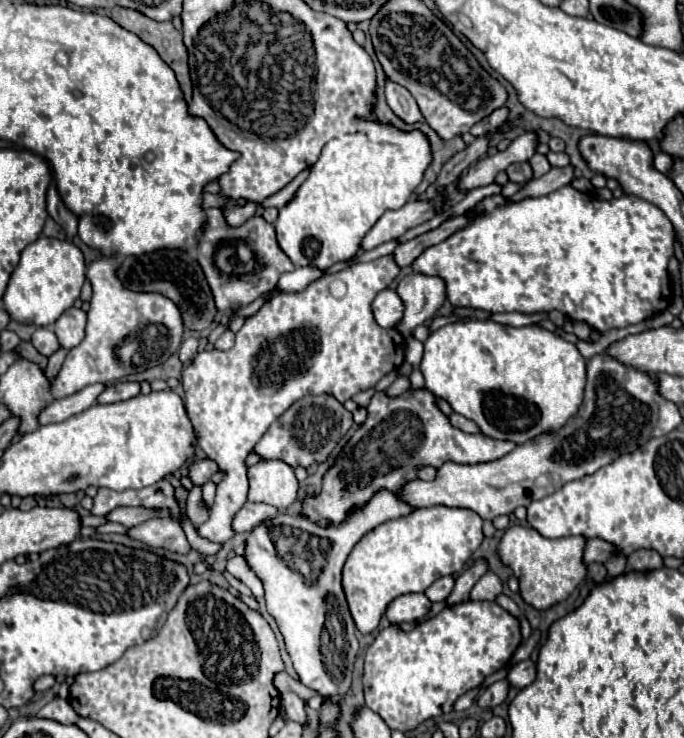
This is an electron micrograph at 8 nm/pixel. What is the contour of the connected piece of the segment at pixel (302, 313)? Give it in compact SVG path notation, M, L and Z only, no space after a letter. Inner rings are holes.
M387 254L373 262L357 262L335 274L325 274L299 294L277 294L245 320L231 350L203 350L183 370L181 384L185 390L185 408L197 444L207 458L215 460L219 468L225 470L223 482L217 484L217 496L209 510L209 520L197 530L203 538L223 544L235 536L231 522L247 502L249 490L247 466L243 460L267 432L271 422L295 400L307 394L333 394L339 402L345 402L357 392L373 388L385 374L403 364L405 338L395 328L381 328L371 312L373 298L385 290L397 274L399 266L395 264L393 254ZM337 282L345 286L343 294L337 290L333 292ZM293 328L315 332L319 336L319 350L297 368L295 374L285 372L281 382L259 386L253 376L257 350L261 350L261 344L271 342L281 334L289 334Z

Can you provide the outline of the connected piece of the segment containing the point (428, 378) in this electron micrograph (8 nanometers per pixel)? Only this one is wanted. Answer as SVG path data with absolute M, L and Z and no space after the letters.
M491 320L457 322L435 330L425 342L419 370L423 372L425 388L447 400L457 414L473 420L481 434L495 440L511 440L515 444L529 442L539 434L547 434L547 430L559 430L559 426L579 410L587 380L585 358L575 344L539 326L513 328Z

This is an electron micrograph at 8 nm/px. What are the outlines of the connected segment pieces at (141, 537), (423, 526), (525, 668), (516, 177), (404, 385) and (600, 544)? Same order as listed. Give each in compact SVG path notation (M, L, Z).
M151 518L127 530L127 536L151 548L167 548L177 554L189 554L191 546L181 524L173 518Z
M431 506L431 508L417 508L403 518L387 520L387 522L375 526L375 530L369 530L355 544L355 548L351 550L351 554L345 562L345 568L343 568L343 590L345 590L349 610L351 610L351 616L357 624L357 628L363 634L373 632L379 626L379 620L385 614L387 604L393 598L397 598L401 594L409 594L409 592L425 592L435 580L449 576L449 574L451 576L459 574L463 570L463 566L467 564L467 560L471 558L471 554L483 542L481 526L483 526L483 520L473 510Z
M523 660L523 662L515 664L507 674L507 682L513 688L525 688L533 680L535 680L535 664L531 660Z
M529 162L511 164L505 172L507 172L509 180L511 180L511 182L517 182L517 184L527 184L527 182L533 178L533 170L531 170Z
M399 376L385 392L387 392L387 396L389 398L395 398L395 396L399 396L399 394L403 394L405 390L409 388L409 378L405 378L405 376Z
M591 538L587 540L587 546L585 546L585 564L607 562L615 554L617 554L617 548L611 542L605 542L601 538Z

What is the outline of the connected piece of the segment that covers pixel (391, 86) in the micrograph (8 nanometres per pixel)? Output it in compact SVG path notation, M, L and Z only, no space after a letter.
M389 78L385 80L385 98L387 98L387 104L393 108L393 112L401 120L405 120L407 124L423 120L421 110L417 106L415 98L409 94L409 90L403 88L403 86L399 86L397 82L391 82Z

